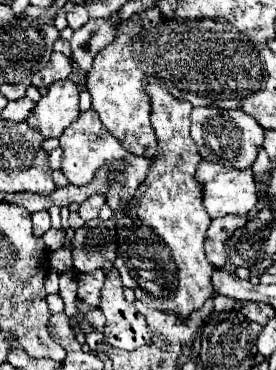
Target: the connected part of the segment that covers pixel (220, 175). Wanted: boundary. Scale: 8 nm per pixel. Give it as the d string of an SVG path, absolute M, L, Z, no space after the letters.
M202 160L196 168L196 180L204 186L204 206L210 218L248 214L258 204L252 170L234 170Z

